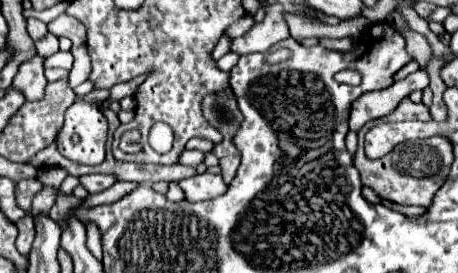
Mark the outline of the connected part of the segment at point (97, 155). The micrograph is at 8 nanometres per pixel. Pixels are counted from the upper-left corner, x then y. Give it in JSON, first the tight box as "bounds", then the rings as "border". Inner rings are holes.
{"bounds":[58,100,106,164],"border":[[[76,100],[66,110],[64,128],[58,136],[58,150],[68,160],[80,164],[100,164],[104,160],[106,118],[97,103]],[[78,136],[78,140],[74,140]]]}

